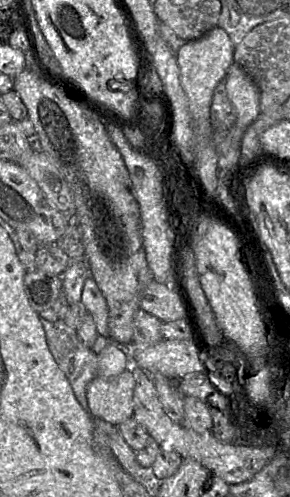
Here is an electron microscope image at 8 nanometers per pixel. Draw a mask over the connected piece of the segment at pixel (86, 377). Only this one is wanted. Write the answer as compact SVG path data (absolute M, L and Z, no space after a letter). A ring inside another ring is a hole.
M41 318L40 321L54 360L67 377L77 401L89 412L86 390L97 376L98 355L81 343L77 331L64 320L49 322Z

